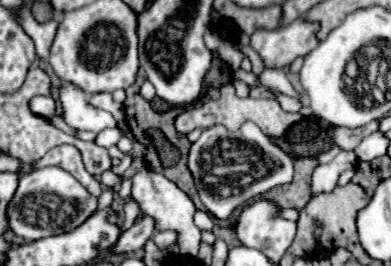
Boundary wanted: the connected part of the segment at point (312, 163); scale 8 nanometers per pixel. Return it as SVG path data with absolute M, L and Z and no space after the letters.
M298 158L294 162L294 168L296 168L294 180L290 184L280 186L280 188L272 188L272 192L266 194L268 200L272 200L280 208L298 208L298 210L302 210L308 204L308 200L312 198L310 176L312 176L316 166L318 166L316 158Z

